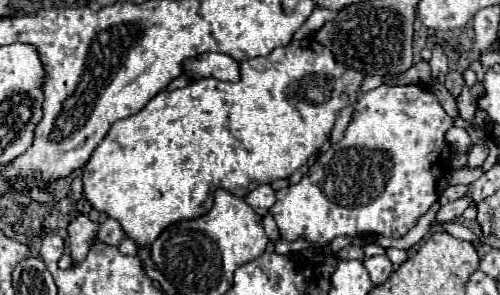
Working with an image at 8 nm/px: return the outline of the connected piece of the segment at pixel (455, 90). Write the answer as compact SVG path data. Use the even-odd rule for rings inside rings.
M457 70L449 72L447 80L445 80L445 88L451 92L451 96L457 98L459 92L461 92L461 88L463 88L463 76L461 76L461 72L457 72Z

